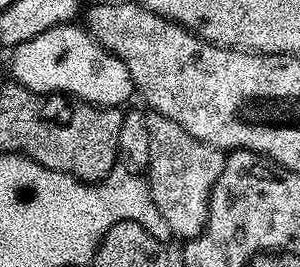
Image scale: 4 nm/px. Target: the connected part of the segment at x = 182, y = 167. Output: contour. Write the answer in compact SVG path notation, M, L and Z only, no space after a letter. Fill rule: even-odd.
M149 112L146 120L149 147L146 180L157 211L163 214L175 238L194 239L206 227L211 191L226 164L225 152L192 137L178 122L158 112Z

